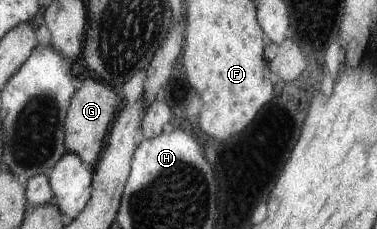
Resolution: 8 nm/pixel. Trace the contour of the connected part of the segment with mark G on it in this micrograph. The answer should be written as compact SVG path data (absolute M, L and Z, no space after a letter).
M85 73L83 76L82 87L73 96L70 103L70 110L66 116L66 124L64 126L66 133L66 144L68 152L71 151L79 155L87 164L93 167L95 162L99 160L107 130L115 118L115 112L118 111L121 98L115 92L115 87L109 83L101 82L101 79L94 75Z

